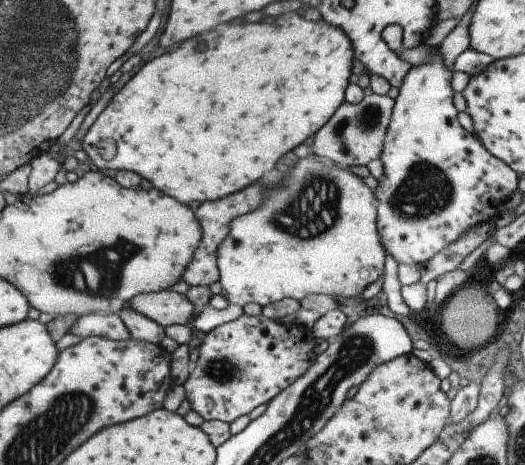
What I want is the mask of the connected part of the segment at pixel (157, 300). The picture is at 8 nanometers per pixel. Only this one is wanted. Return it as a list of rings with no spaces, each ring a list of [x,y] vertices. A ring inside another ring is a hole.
[[[171,290],[135,295],[127,306],[161,327],[183,325],[195,315],[193,303],[185,295]]]

